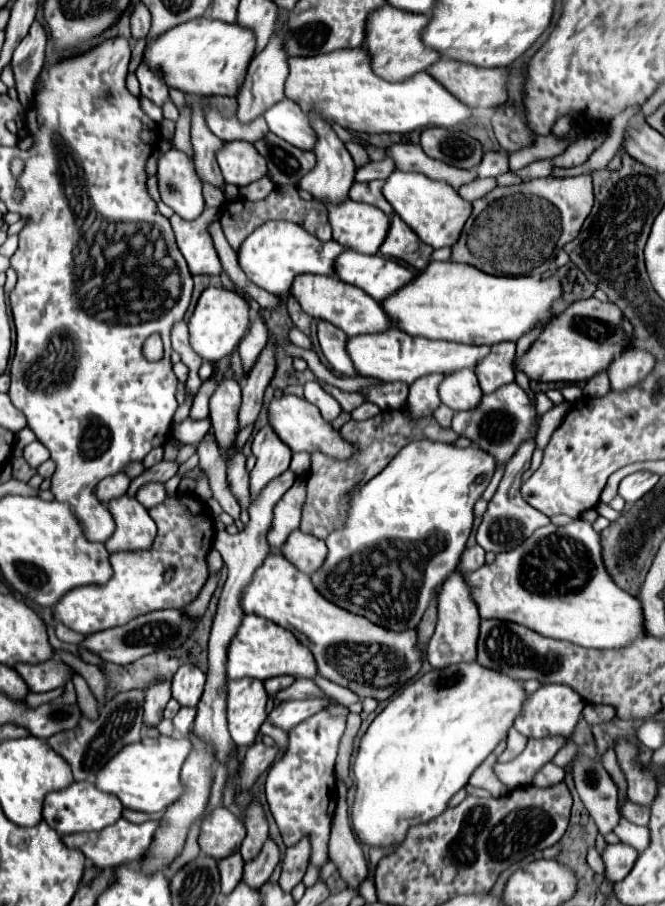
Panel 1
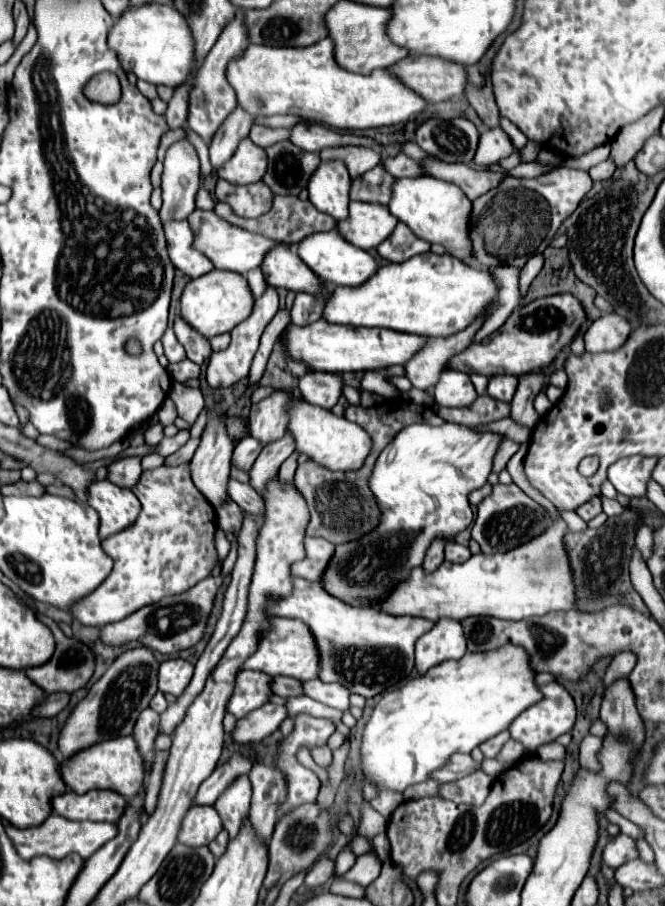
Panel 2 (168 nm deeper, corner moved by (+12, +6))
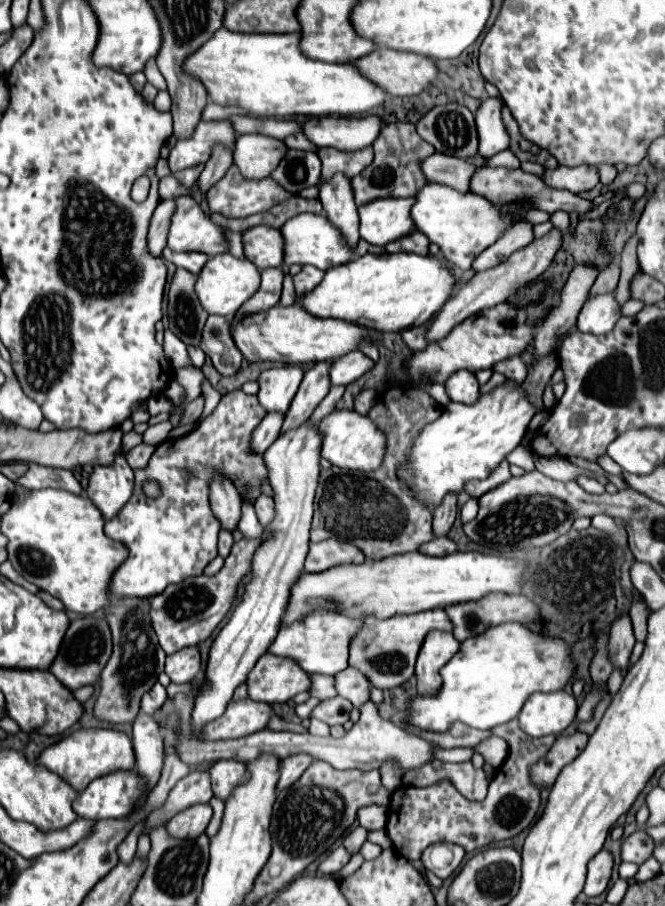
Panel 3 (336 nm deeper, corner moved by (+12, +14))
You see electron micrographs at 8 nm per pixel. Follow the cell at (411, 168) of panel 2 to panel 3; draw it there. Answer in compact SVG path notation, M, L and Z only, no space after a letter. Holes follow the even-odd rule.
M433 153L425 159L421 159L419 165L421 165L425 179L439 181L439 183L449 185L459 191L469 191L467 181L471 179L471 173L475 171L475 167L465 163L463 159L443 155L443 153Z

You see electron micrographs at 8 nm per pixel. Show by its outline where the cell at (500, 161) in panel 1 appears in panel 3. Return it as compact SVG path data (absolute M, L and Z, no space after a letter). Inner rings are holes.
M487 97L481 101L481 107L475 113L479 131L479 155L487 159L509 147L509 133L501 119L501 107L501 99Z

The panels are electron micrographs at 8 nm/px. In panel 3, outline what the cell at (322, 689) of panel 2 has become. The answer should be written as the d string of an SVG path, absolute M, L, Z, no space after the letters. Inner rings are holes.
M347 667L345 671L337 673L335 677L335 689L337 695L343 699L349 699L355 707L361 707L369 701L369 687L371 683L353 667Z

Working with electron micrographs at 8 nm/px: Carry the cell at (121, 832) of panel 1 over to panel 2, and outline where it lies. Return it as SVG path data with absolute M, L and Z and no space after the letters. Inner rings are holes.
M51 815L43 825L31 827L31 829L17 829L9 823L5 823L5 831L11 837L11 843L15 845L15 851L25 857L25 861L47 855L51 859L63 859L69 853L79 853L83 859L91 857L99 847L103 847L109 839L117 835L115 823L93 823L93 821L69 821L61 815Z

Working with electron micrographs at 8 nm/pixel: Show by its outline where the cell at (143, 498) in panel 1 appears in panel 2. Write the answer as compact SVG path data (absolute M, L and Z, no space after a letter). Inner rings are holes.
M123 457L107 467L107 479L119 487L133 487L141 475L141 457Z

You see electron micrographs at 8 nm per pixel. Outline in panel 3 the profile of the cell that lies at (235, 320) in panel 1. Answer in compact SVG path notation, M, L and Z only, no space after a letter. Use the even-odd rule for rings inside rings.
M231 253L211 257L207 261L207 265L201 269L201 273L197 275L197 283L195 283L195 293L197 293L197 299L199 299L201 307L209 315L223 315L223 317L235 315L237 309L247 299L251 299L251 295L257 289L259 289L259 271L255 269L255 265L247 259L233 257Z

